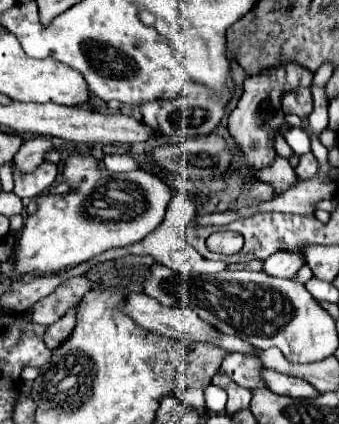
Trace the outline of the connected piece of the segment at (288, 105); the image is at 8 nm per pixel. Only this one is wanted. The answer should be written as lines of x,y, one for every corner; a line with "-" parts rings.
310,89
296,91
292,95
284,95
284,111
298,117
308,117
313,110
312,93

